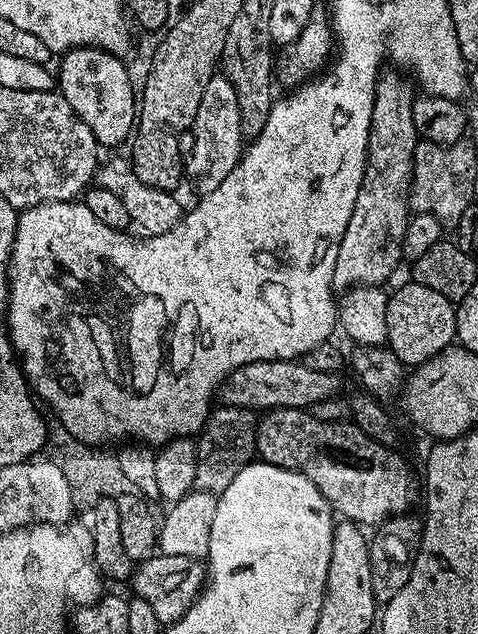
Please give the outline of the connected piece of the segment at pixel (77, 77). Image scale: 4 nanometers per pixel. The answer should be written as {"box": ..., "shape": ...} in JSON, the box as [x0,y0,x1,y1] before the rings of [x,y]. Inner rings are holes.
{"box":[58,46,137,147],"shape":[[[78,46],[68,50],[58,61],[58,93],[69,100],[69,108],[73,108],[89,132],[93,132],[100,147],[126,143],[132,137],[137,121],[137,86],[131,79],[128,63],[120,55],[96,46]]]}

